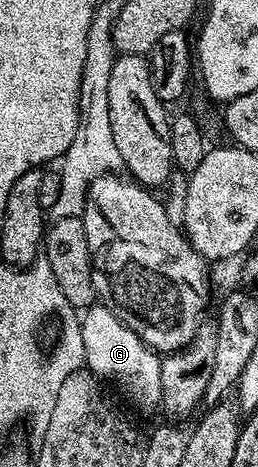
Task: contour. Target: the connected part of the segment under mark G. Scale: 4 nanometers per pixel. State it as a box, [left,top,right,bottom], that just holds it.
[80,305,162,407]

